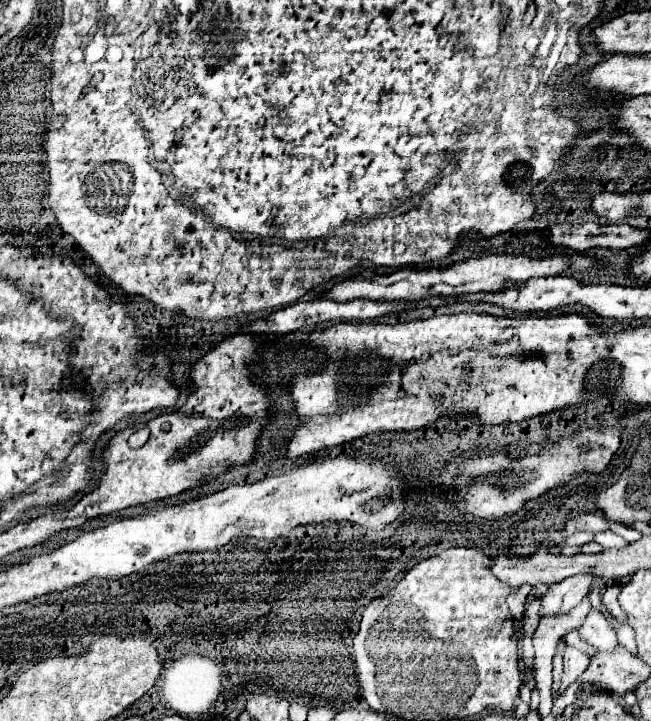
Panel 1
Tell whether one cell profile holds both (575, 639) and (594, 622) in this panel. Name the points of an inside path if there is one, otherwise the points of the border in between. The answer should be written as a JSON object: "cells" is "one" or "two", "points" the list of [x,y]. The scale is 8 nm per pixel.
{"cells":"two","points":[[578,630],[579,635],[581,635],[581,639],[584,639],[589,645],[595,647],[598,650]]}

